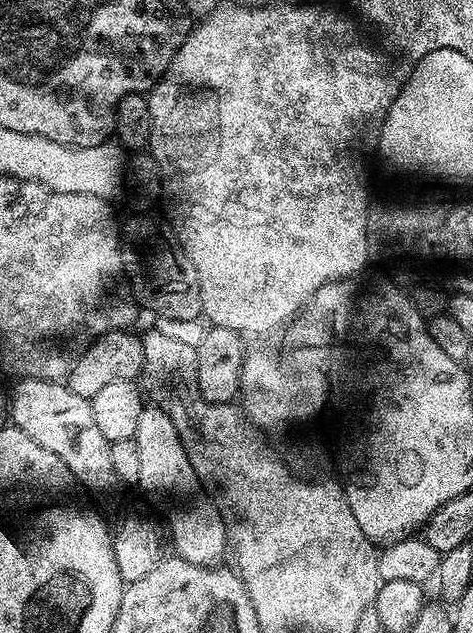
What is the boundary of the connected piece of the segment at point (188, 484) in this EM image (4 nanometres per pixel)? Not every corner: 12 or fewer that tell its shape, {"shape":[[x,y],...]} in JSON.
{"shape":[[144,406],[134,439],[140,488],[187,499],[201,491],[173,421]]}

